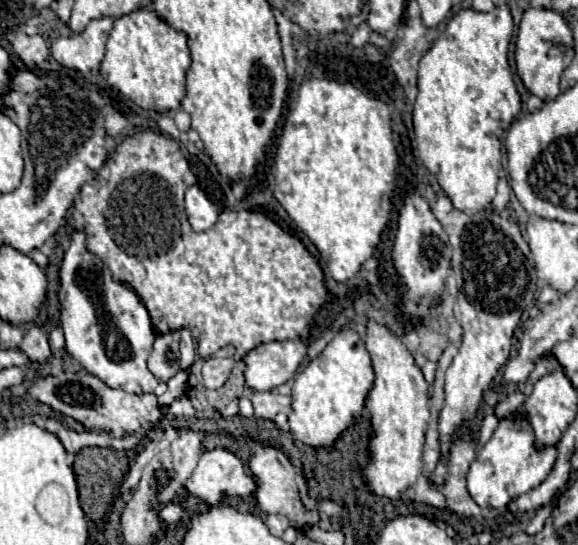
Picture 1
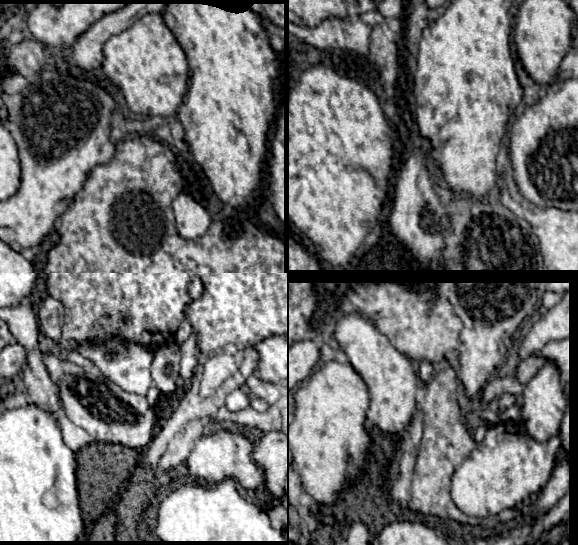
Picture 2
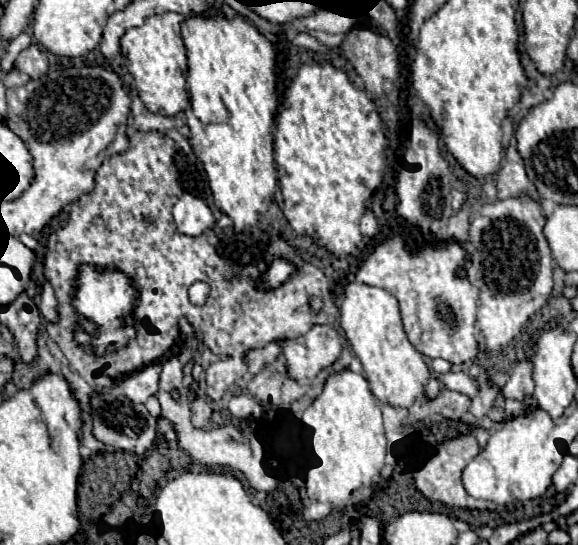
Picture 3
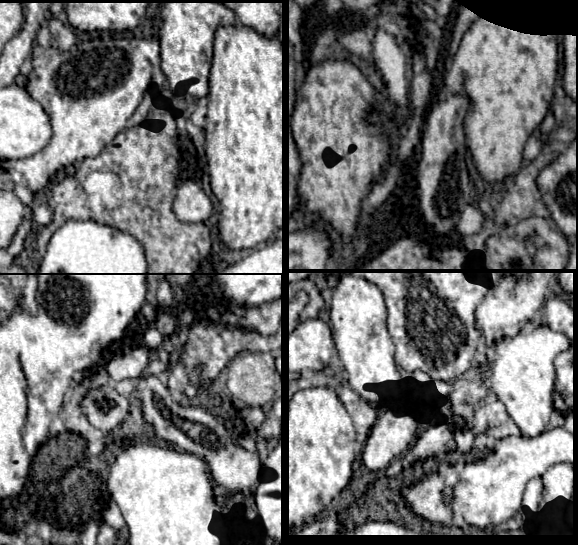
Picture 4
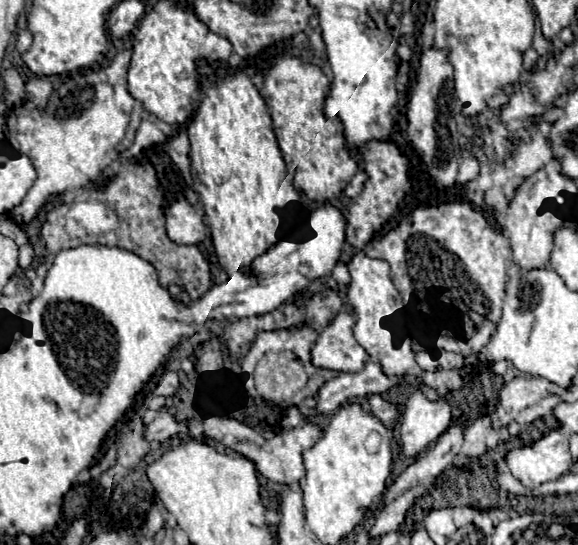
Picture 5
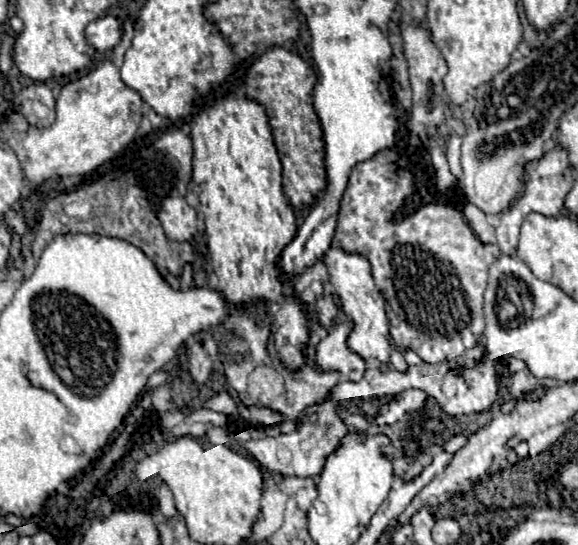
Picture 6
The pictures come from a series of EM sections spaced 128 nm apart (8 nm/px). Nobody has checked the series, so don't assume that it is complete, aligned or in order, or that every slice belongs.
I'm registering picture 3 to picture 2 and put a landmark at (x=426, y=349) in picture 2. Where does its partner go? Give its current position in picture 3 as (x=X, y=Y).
(x=435, y=339)

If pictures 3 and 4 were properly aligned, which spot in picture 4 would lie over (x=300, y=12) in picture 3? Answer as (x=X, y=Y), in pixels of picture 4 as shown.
(x=338, y=13)

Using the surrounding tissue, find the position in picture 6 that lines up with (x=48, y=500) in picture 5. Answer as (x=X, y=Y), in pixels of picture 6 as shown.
(x=42, y=496)

